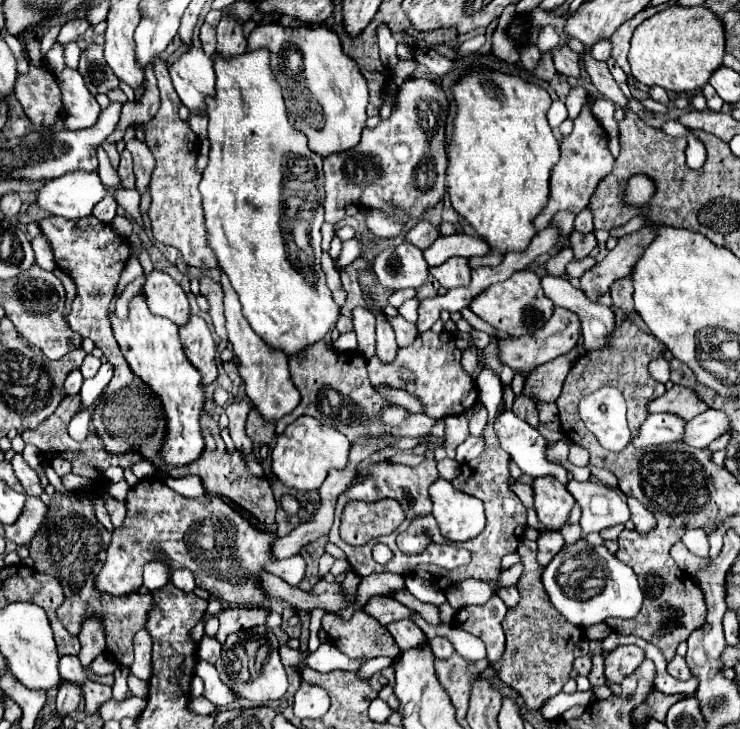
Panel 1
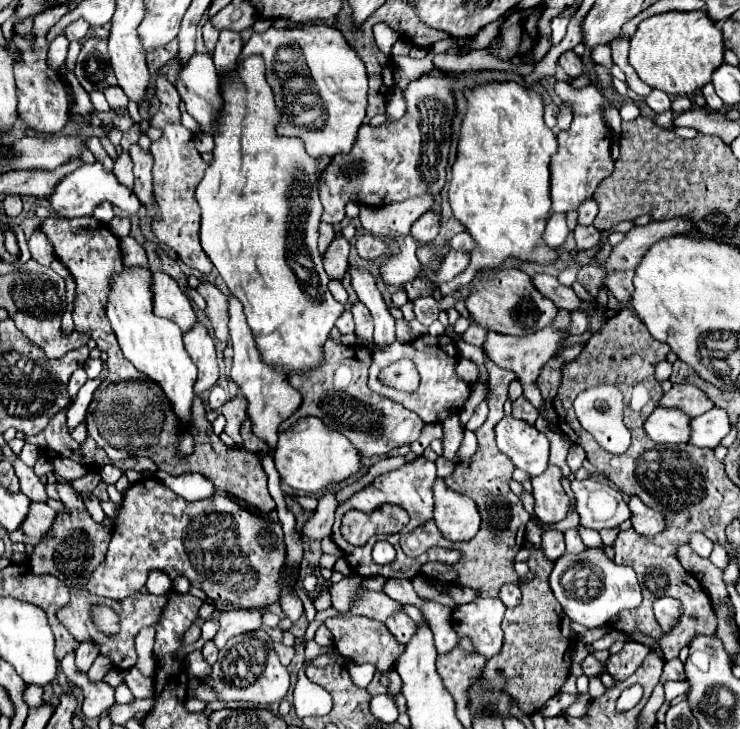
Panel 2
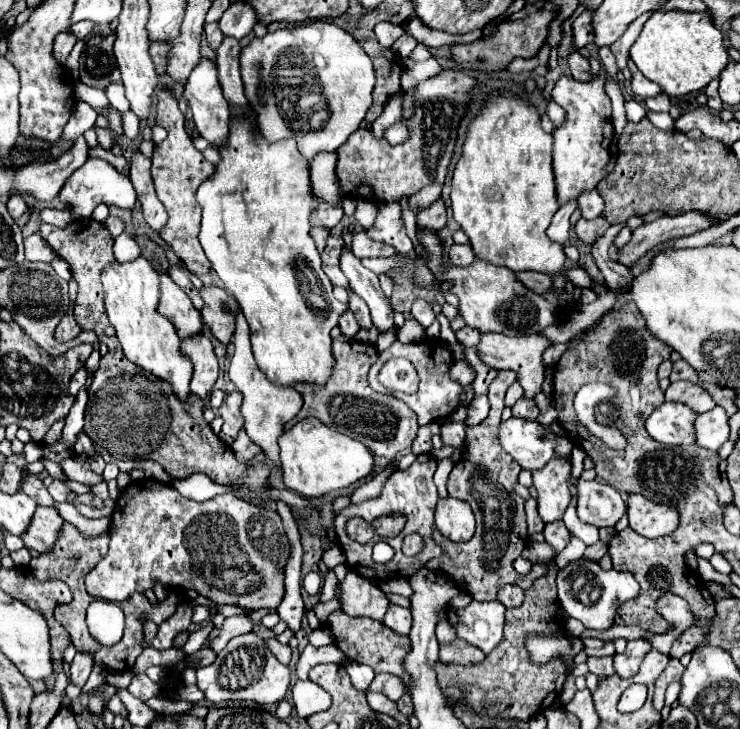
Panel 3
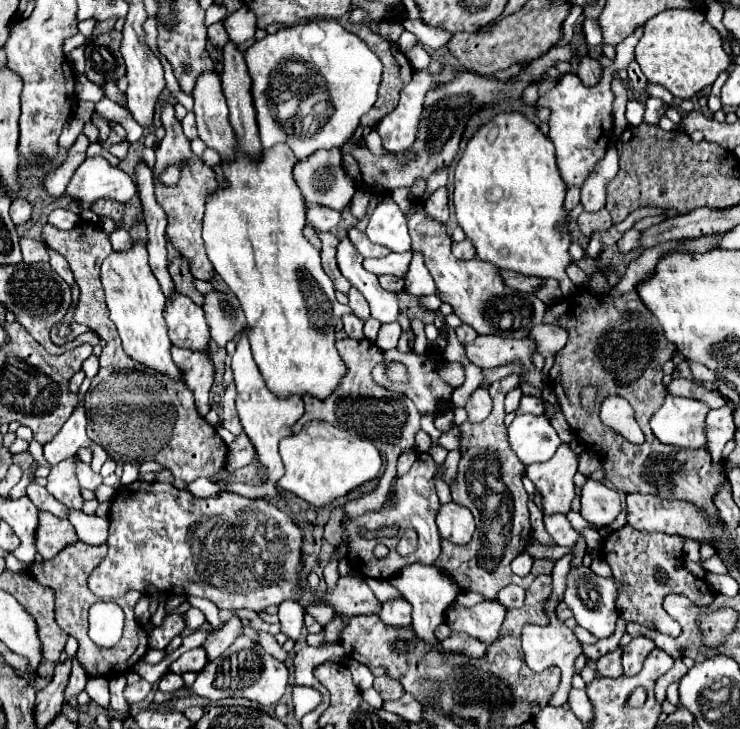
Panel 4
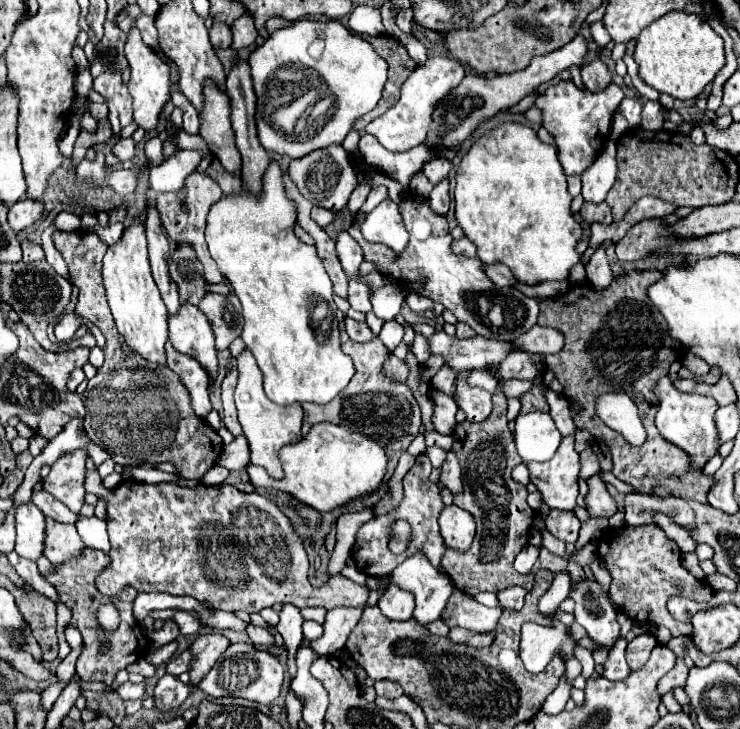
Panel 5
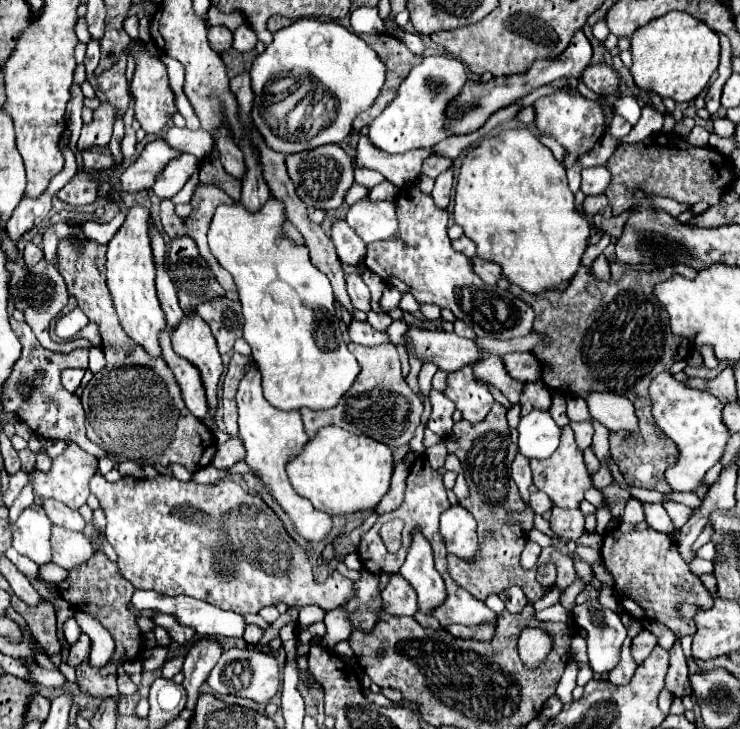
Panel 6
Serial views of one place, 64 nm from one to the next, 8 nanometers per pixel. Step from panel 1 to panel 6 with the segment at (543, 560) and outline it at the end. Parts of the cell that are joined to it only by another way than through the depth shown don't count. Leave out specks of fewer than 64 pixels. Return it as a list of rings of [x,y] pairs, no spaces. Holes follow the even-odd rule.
[[[554,508],[550,526],[558,536],[578,540],[584,534],[584,514],[576,510],[564,510],[564,508]]]

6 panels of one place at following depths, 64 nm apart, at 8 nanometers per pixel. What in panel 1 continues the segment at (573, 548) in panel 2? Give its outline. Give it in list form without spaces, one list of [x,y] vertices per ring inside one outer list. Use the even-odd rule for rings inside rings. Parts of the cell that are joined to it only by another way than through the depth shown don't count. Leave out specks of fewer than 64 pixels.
[[[572,524],[572,526],[564,526],[564,528],[560,530],[560,534],[564,536],[566,544],[576,544],[576,540],[580,540],[580,538],[582,538],[582,528],[580,528],[578,524]]]

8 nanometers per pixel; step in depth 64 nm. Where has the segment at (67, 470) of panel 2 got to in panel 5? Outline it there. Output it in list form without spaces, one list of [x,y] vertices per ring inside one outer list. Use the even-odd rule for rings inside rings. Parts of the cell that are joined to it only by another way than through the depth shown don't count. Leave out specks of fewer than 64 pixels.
[[[88,470],[86,474],[86,490],[96,494],[96,496],[102,496],[106,500],[106,524],[108,524],[108,536],[110,536],[110,544],[112,544],[112,550],[110,550],[110,560],[112,564],[98,576],[96,580],[96,586],[102,594],[118,594],[122,586],[134,586],[136,590],[140,592],[168,592],[168,594],[188,594],[196,600],[202,600],[202,602],[210,602],[214,608],[218,610],[228,610],[228,612],[238,612],[238,610],[244,610],[248,614],[252,612],[260,612],[262,608],[266,606],[272,606],[272,604],[294,604],[296,608],[308,608],[308,606],[322,606],[326,610],[330,608],[336,608],[336,606],[366,606],[366,600],[368,600],[368,588],[366,586],[360,586],[348,578],[344,578],[342,574],[336,574],[332,576],[324,586],[316,588],[308,582],[308,556],[306,556],[306,550],[302,546],[302,540],[296,536],[290,520],[276,508],[274,502],[270,502],[268,498],[252,492],[252,494],[246,494],[242,490],[238,490],[236,486],[230,486],[230,484],[220,484],[220,486],[198,486],[198,488],[186,488],[186,486],[178,486],[176,482],[160,482],[160,484],[144,484],[144,482],[136,482],[132,480],[132,484],[118,484],[114,490],[106,488],[102,484],[102,478],[98,476],[96,470]]]

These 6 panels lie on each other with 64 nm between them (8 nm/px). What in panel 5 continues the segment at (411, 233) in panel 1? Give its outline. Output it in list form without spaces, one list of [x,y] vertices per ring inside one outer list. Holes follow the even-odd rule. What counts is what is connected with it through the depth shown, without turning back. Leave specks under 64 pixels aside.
[[[444,178],[442,182],[438,182],[430,194],[430,206],[434,212],[438,214],[446,214],[448,212],[448,204],[450,204],[450,196],[448,196],[448,178]]]

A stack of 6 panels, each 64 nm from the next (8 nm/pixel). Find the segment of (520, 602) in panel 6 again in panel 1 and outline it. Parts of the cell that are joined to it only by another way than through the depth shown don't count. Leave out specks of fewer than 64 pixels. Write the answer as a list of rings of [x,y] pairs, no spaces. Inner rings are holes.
[[[516,586],[500,588],[500,590],[498,590],[498,596],[504,600],[504,604],[506,604],[508,608],[516,606],[516,604],[518,604],[518,600],[520,600],[520,596],[518,596],[518,588],[516,588]]]

